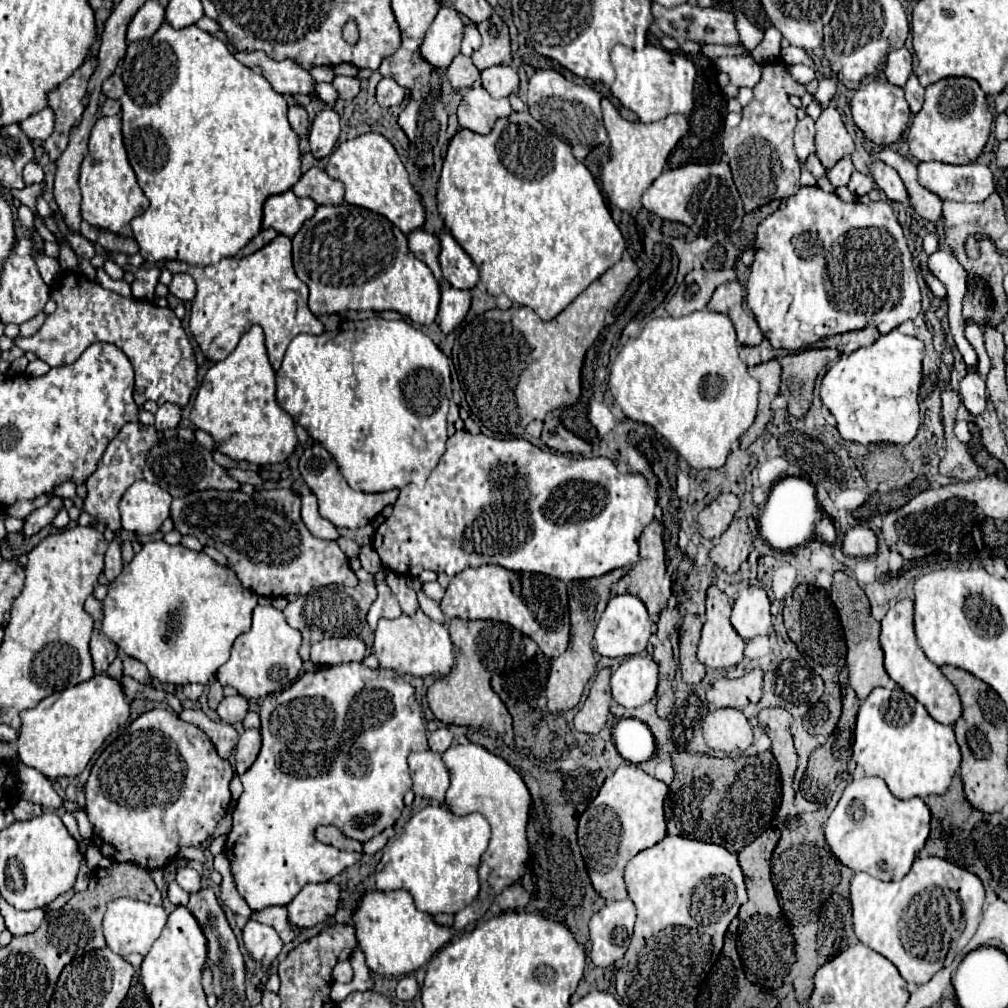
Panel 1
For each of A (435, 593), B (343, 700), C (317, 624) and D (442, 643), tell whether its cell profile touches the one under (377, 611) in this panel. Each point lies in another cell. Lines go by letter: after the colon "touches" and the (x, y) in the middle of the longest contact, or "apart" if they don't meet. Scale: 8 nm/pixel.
A: apart
B: apart
C: touches (371, 605)
D: touches (385, 618)

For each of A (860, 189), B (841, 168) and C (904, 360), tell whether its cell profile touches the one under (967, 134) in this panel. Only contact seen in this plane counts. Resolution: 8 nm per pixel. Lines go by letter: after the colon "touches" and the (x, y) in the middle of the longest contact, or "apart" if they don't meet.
A: apart
B: apart
C: apart

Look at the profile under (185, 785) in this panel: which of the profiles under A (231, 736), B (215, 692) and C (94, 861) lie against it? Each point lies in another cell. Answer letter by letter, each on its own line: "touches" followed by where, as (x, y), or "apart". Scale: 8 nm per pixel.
A: touches (205, 734)
B: apart
C: touches (101, 852)

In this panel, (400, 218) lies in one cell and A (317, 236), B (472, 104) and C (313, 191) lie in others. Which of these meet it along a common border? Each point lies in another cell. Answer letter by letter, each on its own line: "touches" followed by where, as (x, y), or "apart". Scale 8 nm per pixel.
A: touches (379, 214)
B: apart
C: touches (339, 180)

